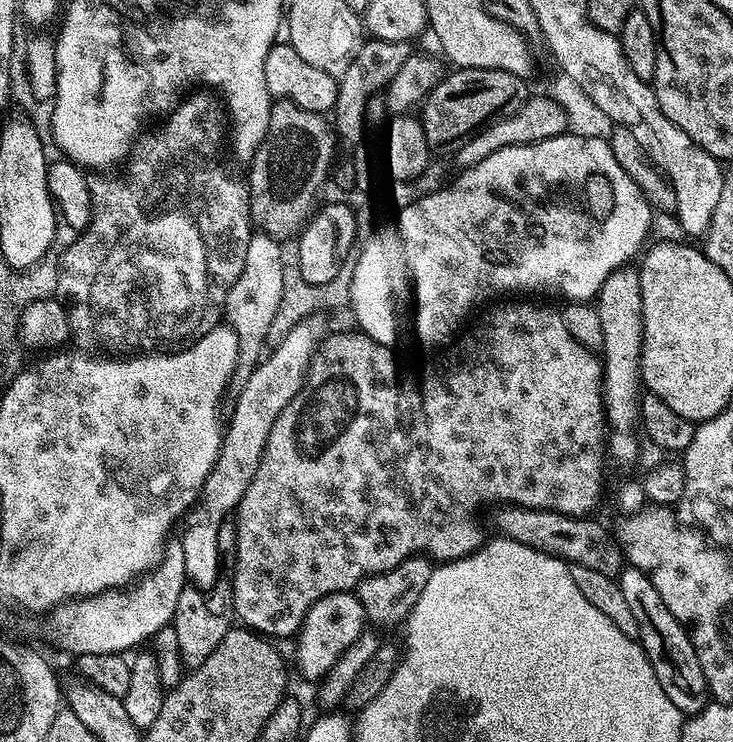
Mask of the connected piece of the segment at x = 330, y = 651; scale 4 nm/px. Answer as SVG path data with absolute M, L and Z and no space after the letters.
M351 591L331 592L310 606L304 615L296 644L296 668L308 680L319 682L343 651L366 630L362 602Z

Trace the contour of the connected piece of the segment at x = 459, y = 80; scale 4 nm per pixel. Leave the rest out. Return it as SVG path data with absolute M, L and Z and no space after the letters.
M460 68L452 71L445 75L422 104L428 115L424 115L422 120L425 134L431 151L436 154L455 153L457 148L470 142L478 133L513 116L530 99L529 81L523 76L494 69Z

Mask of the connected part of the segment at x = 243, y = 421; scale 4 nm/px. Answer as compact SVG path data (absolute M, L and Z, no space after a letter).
M306 322L296 324L284 336L284 341L259 361L256 372L248 376L248 381L240 388L236 396L236 405L232 408L232 417L226 420L220 438L220 453L204 480L202 505L209 517L224 518L231 513L241 498L246 494L250 482L260 465L266 442L270 438L270 430L282 414L290 398L304 383L304 377L310 371L312 353L317 346L312 342L312 331Z

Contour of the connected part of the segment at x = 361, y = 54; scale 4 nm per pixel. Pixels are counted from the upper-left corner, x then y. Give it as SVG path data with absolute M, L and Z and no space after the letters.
M375 38L369 39L360 47L354 62L346 66L346 74L339 77L338 98L334 109L335 139L342 145L356 144L364 136L364 107L371 102L372 96L379 97L394 78L402 64L414 52L411 43L402 41L384 41Z

